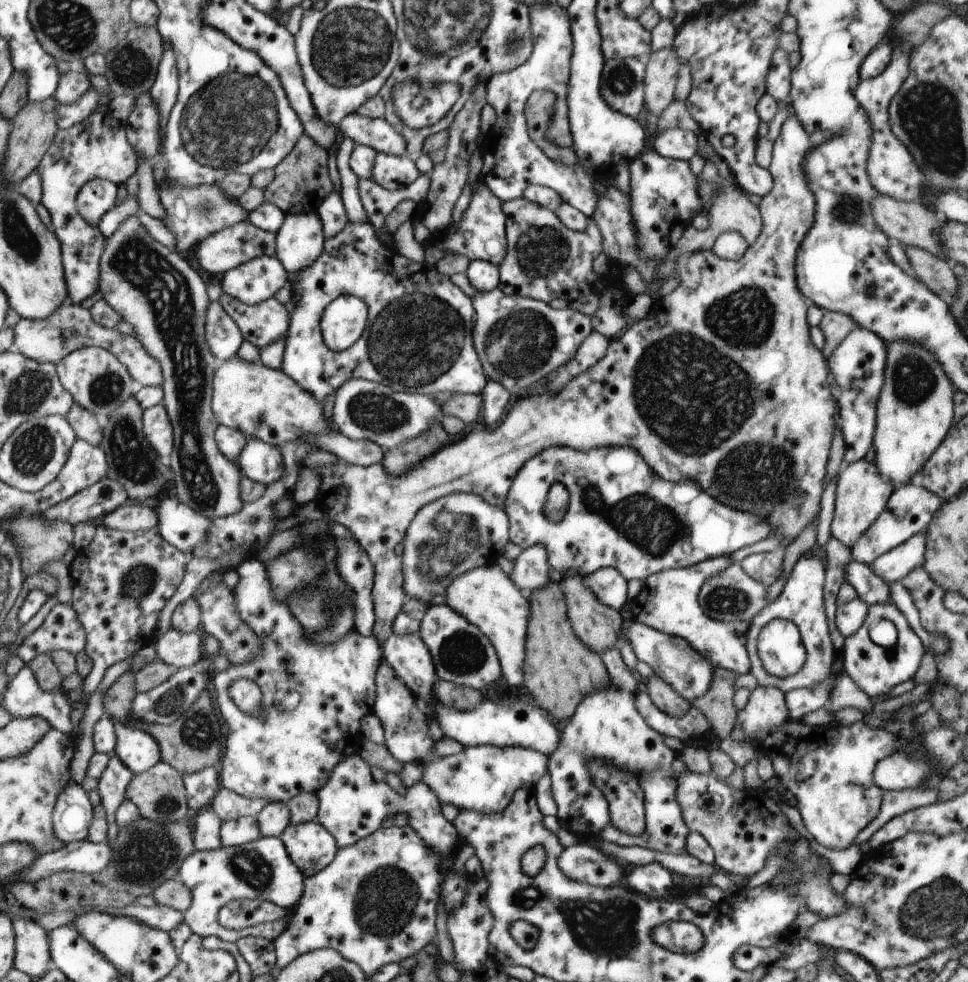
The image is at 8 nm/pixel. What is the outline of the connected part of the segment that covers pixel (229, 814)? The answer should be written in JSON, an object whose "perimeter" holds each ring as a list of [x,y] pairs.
{"perimeter":[[[219,788],[209,808],[221,818],[221,822],[225,822],[225,820],[237,820],[237,818],[255,818],[259,814],[259,808],[267,806],[269,802],[271,800],[249,800],[227,788]]]}

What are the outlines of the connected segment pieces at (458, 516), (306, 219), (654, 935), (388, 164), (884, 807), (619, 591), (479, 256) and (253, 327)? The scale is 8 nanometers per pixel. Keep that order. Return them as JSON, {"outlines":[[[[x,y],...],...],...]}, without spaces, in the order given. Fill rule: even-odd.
{"outlines":[[[[451,494],[423,506],[411,520],[403,538],[403,588],[407,598],[429,604],[431,596],[443,594],[459,574],[495,564],[509,542],[509,518],[503,508],[485,504],[475,494]]],[[[285,214],[275,234],[275,258],[287,272],[291,286],[299,284],[301,272],[311,268],[321,256],[325,244],[321,220],[317,214]]],[[[665,922],[651,930],[651,940],[675,954],[695,954],[705,940],[701,930],[689,922]]],[[[377,154],[373,160],[371,180],[389,192],[411,186],[419,176],[421,172],[417,170],[415,162],[407,158],[407,154],[401,158],[389,154]]],[[[939,786],[923,788],[923,790],[921,788],[901,790],[901,792],[897,792],[897,790],[883,790],[877,816],[857,834],[857,838],[853,840],[851,846],[857,846],[857,844],[867,842],[891,818],[901,816],[901,814],[905,814],[909,810],[915,810],[915,808],[923,808],[923,806],[935,804],[935,802],[939,802]]],[[[613,568],[595,570],[593,574],[585,576],[585,584],[591,588],[599,602],[615,608],[617,612],[627,604],[627,580]]],[[[479,182],[473,186],[473,196],[467,206],[467,212],[463,212],[463,220],[457,224],[455,234],[445,236],[445,248],[449,254],[463,254],[471,262],[483,260],[491,262],[495,266],[501,264],[507,252],[507,240],[505,240],[505,214],[503,214],[503,202],[487,188],[487,184]]],[[[229,294],[219,296],[219,304],[235,320],[237,328],[243,334],[243,342],[253,344],[255,348],[265,348],[275,340],[283,340],[289,330],[289,310],[279,304],[275,298],[263,302],[263,306],[243,306],[239,300]]]]}

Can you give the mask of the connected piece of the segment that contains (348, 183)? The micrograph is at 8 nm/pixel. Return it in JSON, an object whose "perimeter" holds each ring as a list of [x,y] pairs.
{"perimeter":[[[343,138],[339,148],[337,148],[337,168],[339,168],[339,182],[341,182],[341,200],[343,200],[343,208],[347,214],[347,220],[351,224],[367,224],[369,218],[361,206],[359,194],[357,194],[357,176],[355,172],[349,168],[349,156],[355,150],[355,142],[351,138]]]}

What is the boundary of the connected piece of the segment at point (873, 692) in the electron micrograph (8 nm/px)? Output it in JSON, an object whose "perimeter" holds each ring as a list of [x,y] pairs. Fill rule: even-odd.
{"perimeter":[[[877,604],[877,606],[869,606],[869,616],[865,618],[865,624],[849,638],[843,640],[843,648],[839,650],[839,656],[843,660],[843,672],[857,684],[857,688],[861,688],[861,692],[865,692],[865,696],[869,696],[869,700],[879,700],[879,696],[891,692],[897,684],[911,680],[919,668],[921,656],[925,654],[919,638],[913,634],[913,630],[907,626],[907,620],[903,618],[903,614],[895,608],[895,604]],[[879,620],[889,620],[893,622],[893,626],[897,628],[897,642],[891,648],[883,648],[877,646],[871,638],[869,638],[869,628],[871,624],[875,624]]]}

